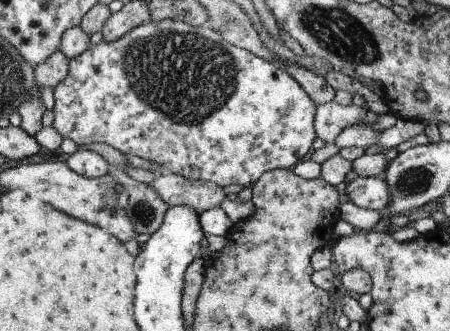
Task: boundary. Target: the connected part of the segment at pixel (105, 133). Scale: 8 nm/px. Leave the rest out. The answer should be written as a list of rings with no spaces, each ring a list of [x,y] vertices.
[[[172,18],[139,24],[130,32],[124,32],[124,36],[120,36],[118,40],[112,40],[112,42],[100,40],[98,44],[90,45],[82,54],[69,59],[66,76],[53,88],[53,101],[51,126],[62,138],[72,140],[77,147],[86,146],[86,144],[107,144],[122,153],[155,162],[162,168],[166,168],[164,170],[176,176],[182,176],[186,180],[213,183],[220,187],[230,186],[230,184],[252,186],[264,172],[292,169],[296,163],[301,162],[305,154],[308,154],[316,138],[313,120],[317,106],[286,71],[275,67],[266,59],[226,42],[216,30],[206,25],[192,26]]]

